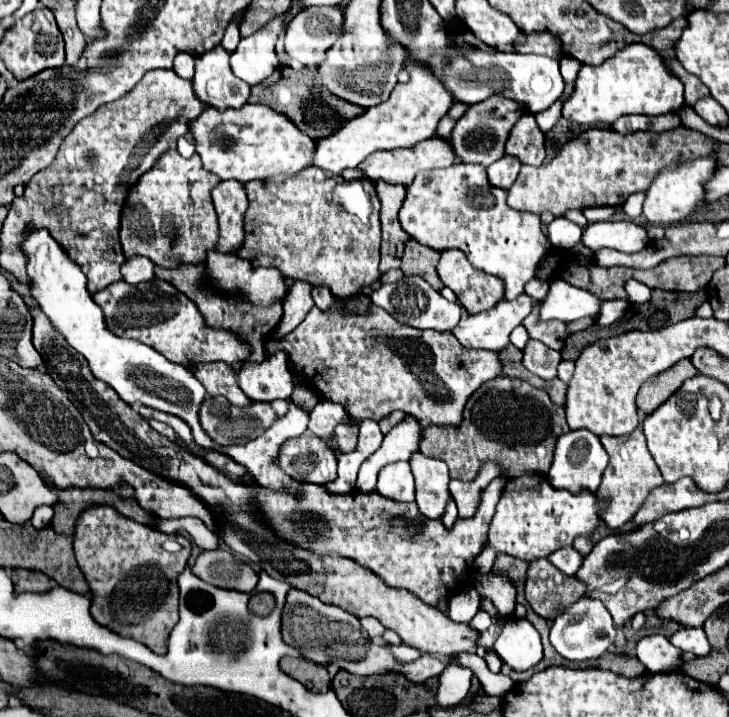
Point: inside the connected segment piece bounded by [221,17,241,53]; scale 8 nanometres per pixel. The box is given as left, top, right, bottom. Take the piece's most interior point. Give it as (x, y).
(232, 36)

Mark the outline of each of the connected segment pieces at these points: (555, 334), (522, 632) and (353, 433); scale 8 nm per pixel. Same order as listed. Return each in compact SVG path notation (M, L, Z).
M535 303L531 315L527 315L527 319L523 319L523 327L527 327L527 333L529 333L531 339L541 341L555 351L561 351L565 347L567 323L541 321L539 319L539 303Z
M527 619L509 621L493 645L495 653L515 671L537 665L543 657L541 637Z
M355 419L355 427L335 427L335 447L339 453L351 453L357 449L359 437L359 421Z

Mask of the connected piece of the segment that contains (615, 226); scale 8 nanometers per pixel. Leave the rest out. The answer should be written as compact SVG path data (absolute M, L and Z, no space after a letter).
M619 219L619 221L589 223L587 229L583 231L581 243L591 251L599 251L607 247L623 253L637 253L643 247L647 247L649 237L641 225Z

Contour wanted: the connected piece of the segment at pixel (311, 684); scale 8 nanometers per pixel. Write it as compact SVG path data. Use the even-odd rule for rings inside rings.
M283 657L279 665L289 677L297 679L301 685L307 685L315 693L327 693L331 687L331 679L329 679L327 669L323 665L311 663L303 657L297 657L297 659L295 657Z

